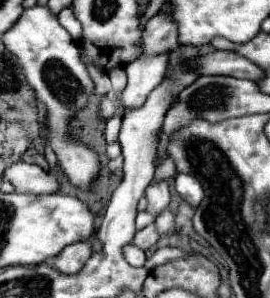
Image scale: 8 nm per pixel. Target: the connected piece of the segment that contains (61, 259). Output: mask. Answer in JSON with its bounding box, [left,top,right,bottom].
[54,241,92,275]

